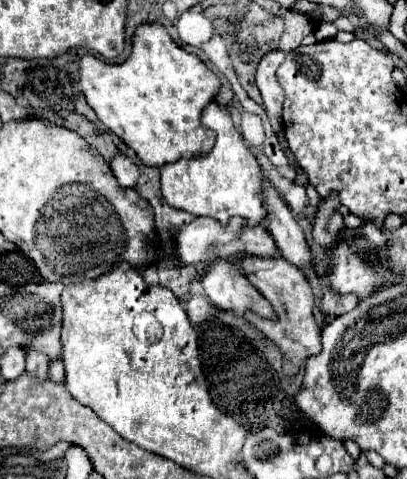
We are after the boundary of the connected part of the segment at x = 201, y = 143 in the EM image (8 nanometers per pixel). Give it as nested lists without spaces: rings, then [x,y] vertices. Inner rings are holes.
[[[142,22],[136,26],[132,36],[132,54],[120,64],[100,62],[96,56],[86,54],[78,62],[80,88],[88,106],[96,116],[110,128],[122,142],[126,142],[146,166],[162,166],[164,162],[174,162],[180,156],[206,154],[214,142],[214,134],[200,126],[200,110],[214,100],[220,80],[206,68],[206,64],[196,56],[176,46],[166,28],[156,22]]]

